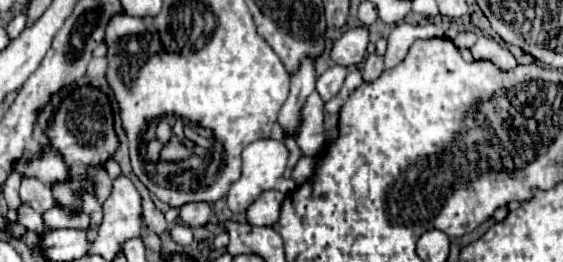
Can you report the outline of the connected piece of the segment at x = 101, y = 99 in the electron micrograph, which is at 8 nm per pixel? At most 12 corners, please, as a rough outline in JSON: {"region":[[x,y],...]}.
{"region":[[79,88],[61,102],[49,140],[71,170],[53,196],[79,212],[87,166],[119,146],[107,96]]}

